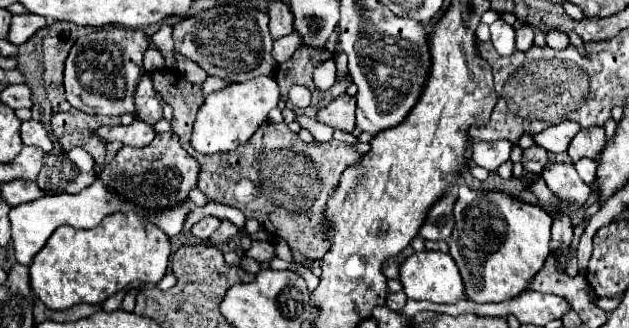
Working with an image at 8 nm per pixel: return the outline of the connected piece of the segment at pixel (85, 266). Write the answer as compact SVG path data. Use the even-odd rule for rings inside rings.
M134 212L108 216L102 220L100 226L92 230L76 230L70 226L62 226L48 238L46 246L34 256L30 264L30 286L36 292L36 296L52 310L66 310L80 302L102 304L116 292L128 288L128 284L132 282L156 284L166 274L170 254L172 248L168 236L158 226L154 226L146 218L140 218Z

